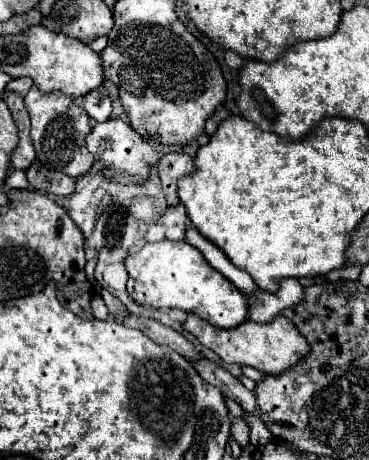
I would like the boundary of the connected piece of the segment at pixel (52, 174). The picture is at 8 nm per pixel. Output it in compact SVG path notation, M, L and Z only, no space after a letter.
M35 161L27 169L27 181L37 191L51 193L51 195L57 195L57 197L71 195L75 191L75 183L77 183L77 179L63 175L63 171L51 171L51 169L43 167L39 161Z

